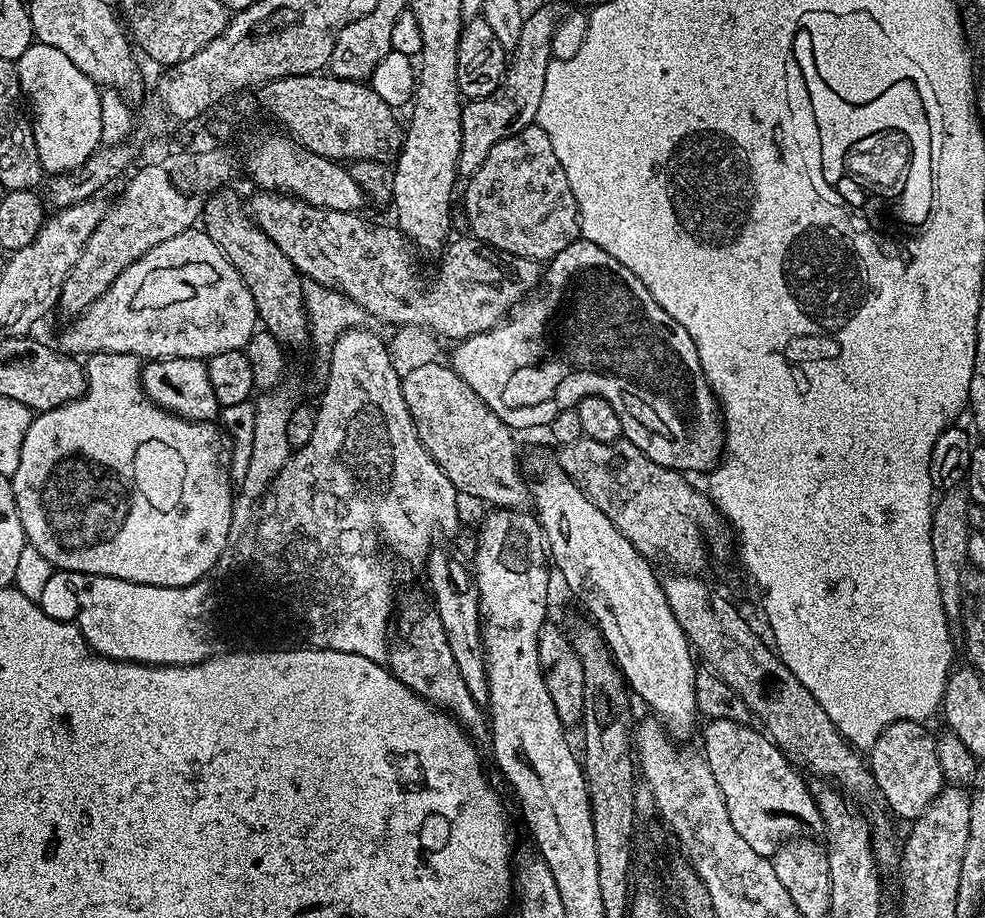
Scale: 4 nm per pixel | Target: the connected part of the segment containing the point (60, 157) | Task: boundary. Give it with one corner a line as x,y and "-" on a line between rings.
34,42
26,54
22,54
22,58
14,63
20,91
30,109
41,169
45,173
55,174
69,172
85,164
102,144
101,89
86,78
78,66
74,66
74,62
70,62
62,50
54,50
54,46

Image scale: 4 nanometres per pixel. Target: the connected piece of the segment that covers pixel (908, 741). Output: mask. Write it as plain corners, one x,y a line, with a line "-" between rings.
899,720
886,726
866,760
872,769
876,792
884,795
889,810
905,822
916,820
946,784
942,766
938,766
936,736
924,728
927,727
918,720

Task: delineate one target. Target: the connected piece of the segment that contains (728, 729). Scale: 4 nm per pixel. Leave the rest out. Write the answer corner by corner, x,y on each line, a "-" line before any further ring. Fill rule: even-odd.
708,720
705,725
704,748
702,747
704,761
710,766
710,774
714,774
714,782
718,782
718,790
722,790
722,798
726,802
726,810
730,814
730,822
734,825
734,830
738,830
738,835
741,836
743,840
757,852
757,854
762,854
763,856
771,858
785,840
803,833
800,832
803,828
809,828
810,831
817,833
823,829
824,819
820,817
820,811
816,805
816,797
813,794
813,791
810,788
808,790
807,786
804,785
803,780
796,774
797,769
794,767
793,762
768,739
763,731
757,730
755,727
752,729
752,726
749,726
748,724
739,724
738,722
730,722
729,720

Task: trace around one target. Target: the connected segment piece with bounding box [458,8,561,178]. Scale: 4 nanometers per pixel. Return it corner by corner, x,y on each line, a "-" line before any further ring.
536,8
532,13
529,11
522,22
522,34
519,35
517,48
510,52
510,59
507,61
504,77
498,90
494,90
494,94
486,98
468,100
461,107
462,142
460,143
460,167
458,169
461,177
471,178
478,170
478,166
486,162
486,154
490,154
490,150
494,150
494,146
498,146
502,138
510,134
518,134
518,130
526,130
537,123
538,102
542,102
542,86
546,86
546,70
554,58
551,42
554,41
554,32
560,17
561,13
555,12
552,8

